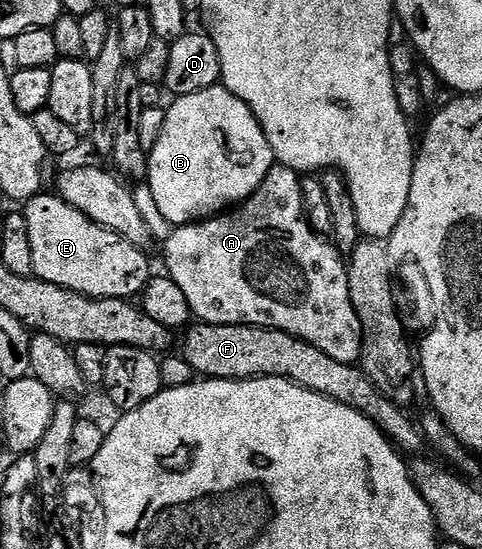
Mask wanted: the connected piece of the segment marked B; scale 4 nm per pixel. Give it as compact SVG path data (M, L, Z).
M223 85L210 86L201 92L193 92L192 94L180 94L172 102L175 103L166 107L165 128L161 128L161 136L157 136L157 144L149 151L145 182L151 187L153 197L157 199L157 209L165 215L165 220L171 222L172 227L176 227L187 226L190 222L202 222L204 218L210 218L240 202L244 202L259 187L261 180L265 180L265 176L271 167L276 165L276 161L269 148L269 140L265 140L265 132L261 128L261 124L257 124L253 112L244 102L237 100L237 96L233 96L233 92L226 90Z

